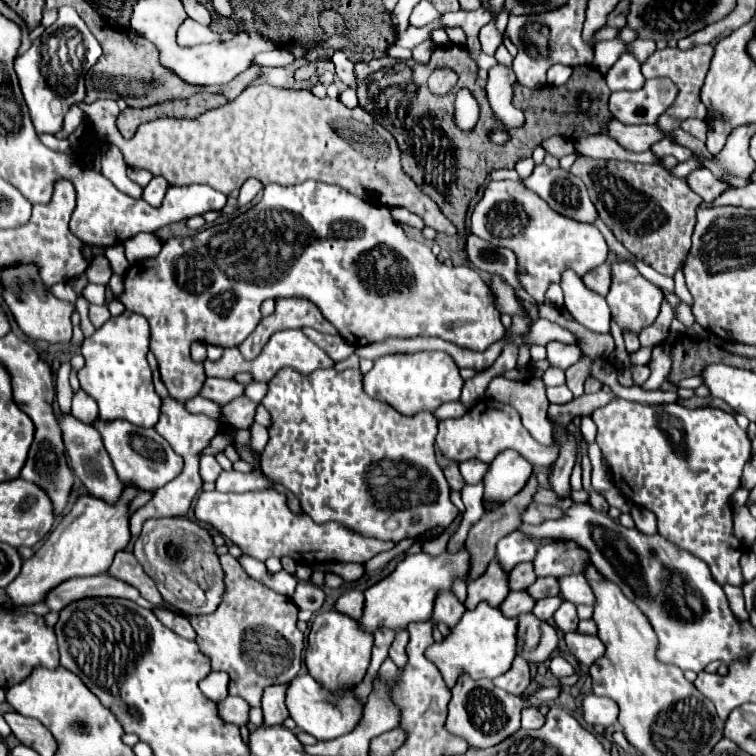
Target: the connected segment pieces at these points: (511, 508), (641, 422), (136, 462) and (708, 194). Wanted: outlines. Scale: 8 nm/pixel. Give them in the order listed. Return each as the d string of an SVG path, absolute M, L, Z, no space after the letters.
M532 472L532 480L528 480L526 488L520 490L514 498L510 498L508 502L502 504L502 508L496 508L492 512L486 512L478 524L472 526L470 534L468 534L468 540L466 540L466 550L470 552L470 558L472 558L472 568L470 568L470 580L476 580L478 576L482 576L488 568L488 564L492 562L492 558L496 556L496 544L500 538L504 538L506 534L510 534L512 530L516 530L520 524L522 524L522 514L524 510L528 508L528 504L532 504L534 500L534 494L538 490L538 480L536 480L536 472Z
M614 400L594 410L592 420L598 426L596 444L612 470L618 492L626 500L652 510L658 518L658 534L702 558L720 586L742 586L744 576L740 570L740 556L744 546L734 536L732 528L732 494L742 484L742 468L746 460L750 460L752 452L750 438L746 430L736 424L734 416L710 406L692 410L682 404L646 406L628 400Z
M96 418L92 426L100 432L104 446L112 458L114 470L122 482L134 482L140 490L158 490L170 480L174 480L184 468L184 458L176 454L172 446L154 428L136 428L126 420L106 422L100 418Z
M696 168L686 176L686 184L690 190L694 190L704 202L712 202L716 196L720 196L724 190L728 190L728 184L712 176L710 170L706 168Z

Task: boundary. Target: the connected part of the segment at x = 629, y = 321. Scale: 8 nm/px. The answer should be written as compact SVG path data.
M622 260L612 264L612 286L606 296L606 302L612 310L612 318L622 326L622 330L632 330L638 334L644 326L650 326L656 320L662 302L662 292L658 286L648 282L632 262Z

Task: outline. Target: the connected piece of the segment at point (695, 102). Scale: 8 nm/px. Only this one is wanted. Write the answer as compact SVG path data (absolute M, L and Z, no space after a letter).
M706 44L706 46L694 46L690 50L680 50L680 48L664 48L664 50L656 50L644 64L642 64L642 74L648 78L660 78L660 76L668 76L676 88L678 88L678 96L674 100L674 104L658 118L656 126L664 132L674 132L680 128L680 122L684 122L686 118L700 118L700 120L708 120L708 110L704 108L702 100L700 100L700 90L704 86L704 76L708 72L708 64L712 60L712 52L714 46Z

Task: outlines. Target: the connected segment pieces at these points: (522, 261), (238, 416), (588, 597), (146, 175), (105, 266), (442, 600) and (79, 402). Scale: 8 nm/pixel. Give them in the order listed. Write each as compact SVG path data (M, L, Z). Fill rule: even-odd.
M504 180L504 182L488 182L482 200L472 210L470 232L488 240L494 246L510 248L518 264L522 266L522 274L518 274L520 284L532 298L544 298L550 282L560 282L560 276L566 268L572 268L576 274L584 276L590 268L598 268L606 262L608 246L600 230L592 224L580 224L572 218L566 218L538 198L534 192L524 188L524 184Z
M240 396L236 400L232 400L230 404L224 406L224 418L228 424L248 430L250 424L254 422L254 410L256 410L256 402L248 400L246 396Z
M572 574L572 576L560 578L560 596L572 604L594 606L594 602L596 602L592 586L588 584L588 580L584 580L582 574L578 574L578 576Z
M128 168L128 176L140 186L146 186L154 178L154 174L150 170L144 170L144 168Z
M96 256L88 268L86 268L86 276L90 282L94 284L102 284L102 286L108 286L108 280L112 276L112 268L110 268L110 262L106 256Z
M440 592L434 604L434 622L442 622L448 628L456 626L456 620L460 620L460 616L464 614L464 606L458 602L458 598L452 592Z
M82 388L74 394L72 414L74 414L76 418L80 418L82 422L86 422L86 424L92 424L94 416L98 416L98 406L96 406L96 402L94 402L92 396L88 396Z

